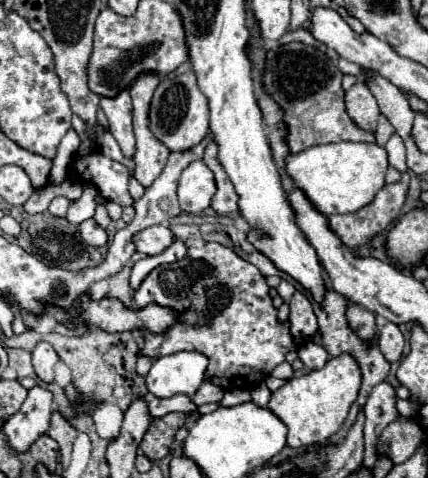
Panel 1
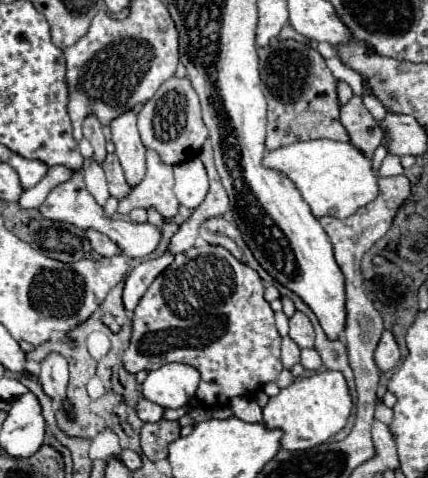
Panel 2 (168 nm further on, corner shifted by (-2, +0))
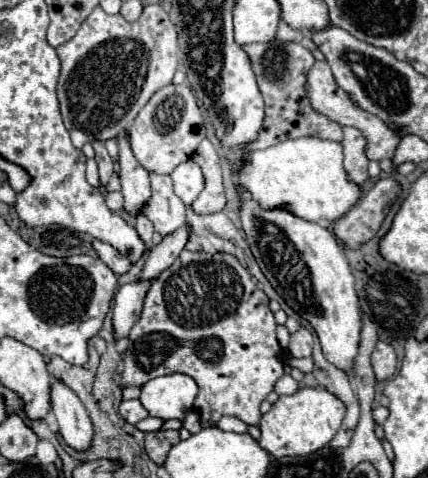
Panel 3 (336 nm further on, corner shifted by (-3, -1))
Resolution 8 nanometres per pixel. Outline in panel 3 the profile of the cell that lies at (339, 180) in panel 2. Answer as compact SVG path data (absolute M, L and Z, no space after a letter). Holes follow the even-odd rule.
M301 137L263 151L249 151L237 163L233 177L237 191L249 191L261 209L287 209L289 213L313 223L343 217L361 193L359 185L347 181L341 143L317 137Z

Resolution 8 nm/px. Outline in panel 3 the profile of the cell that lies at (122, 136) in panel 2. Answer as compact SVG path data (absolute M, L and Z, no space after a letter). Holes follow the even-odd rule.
M127 137L119 139L119 177L121 177L121 193L125 197L125 211L137 217L143 205L151 197L149 173L137 163Z

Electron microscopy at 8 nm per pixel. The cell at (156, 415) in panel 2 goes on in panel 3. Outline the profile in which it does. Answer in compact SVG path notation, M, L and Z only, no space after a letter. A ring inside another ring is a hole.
M133 399L133 401L123 401L123 403L119 405L119 415L121 415L127 423L135 425L137 421L145 419L149 413L145 411L145 407L143 407L137 399Z

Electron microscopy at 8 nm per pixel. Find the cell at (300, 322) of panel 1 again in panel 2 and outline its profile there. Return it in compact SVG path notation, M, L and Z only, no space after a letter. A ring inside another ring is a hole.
M296 310L294 316L290 318L290 338L300 348L312 348L314 346L314 326L304 312Z

